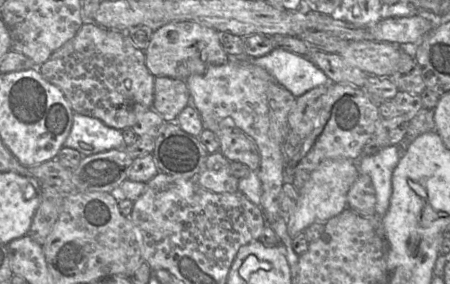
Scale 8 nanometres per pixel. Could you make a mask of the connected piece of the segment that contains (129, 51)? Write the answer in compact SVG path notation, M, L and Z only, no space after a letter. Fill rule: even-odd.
M85 21L73 38L37 68L45 79L61 89L74 112L98 118L113 128L131 128L139 116L153 109L155 77L146 66L144 51L134 46L126 31L111 30L94 21Z

